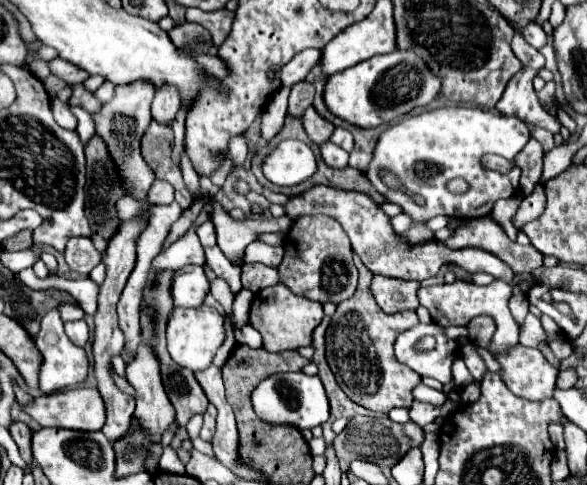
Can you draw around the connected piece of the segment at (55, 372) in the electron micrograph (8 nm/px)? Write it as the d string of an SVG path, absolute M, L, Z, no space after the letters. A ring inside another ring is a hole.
M53 308L51 312L47 312L41 320L41 332L37 336L37 350L41 350L41 368L39 368L39 390L45 394L53 394L57 390L65 390L69 386L81 384L87 378L89 372L89 358L85 354L85 348L75 346L65 330L63 330L63 320L59 316L59 310Z

